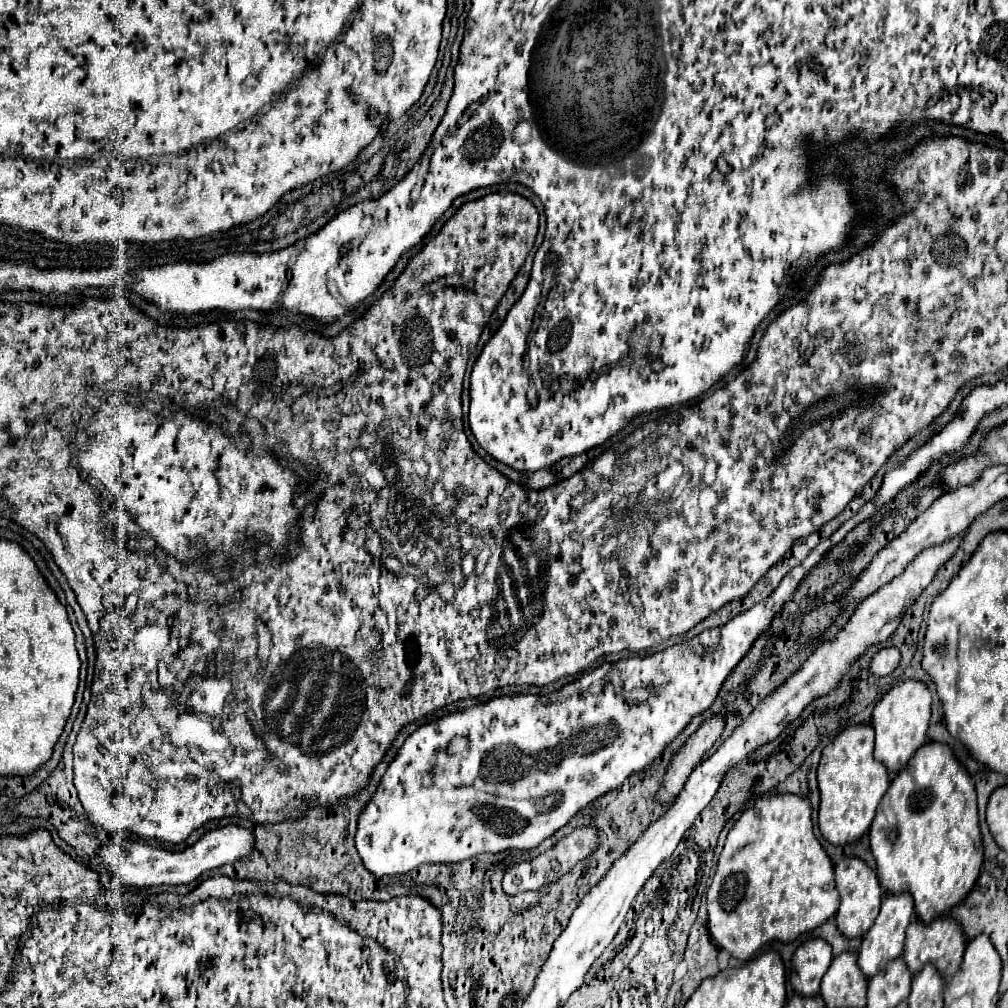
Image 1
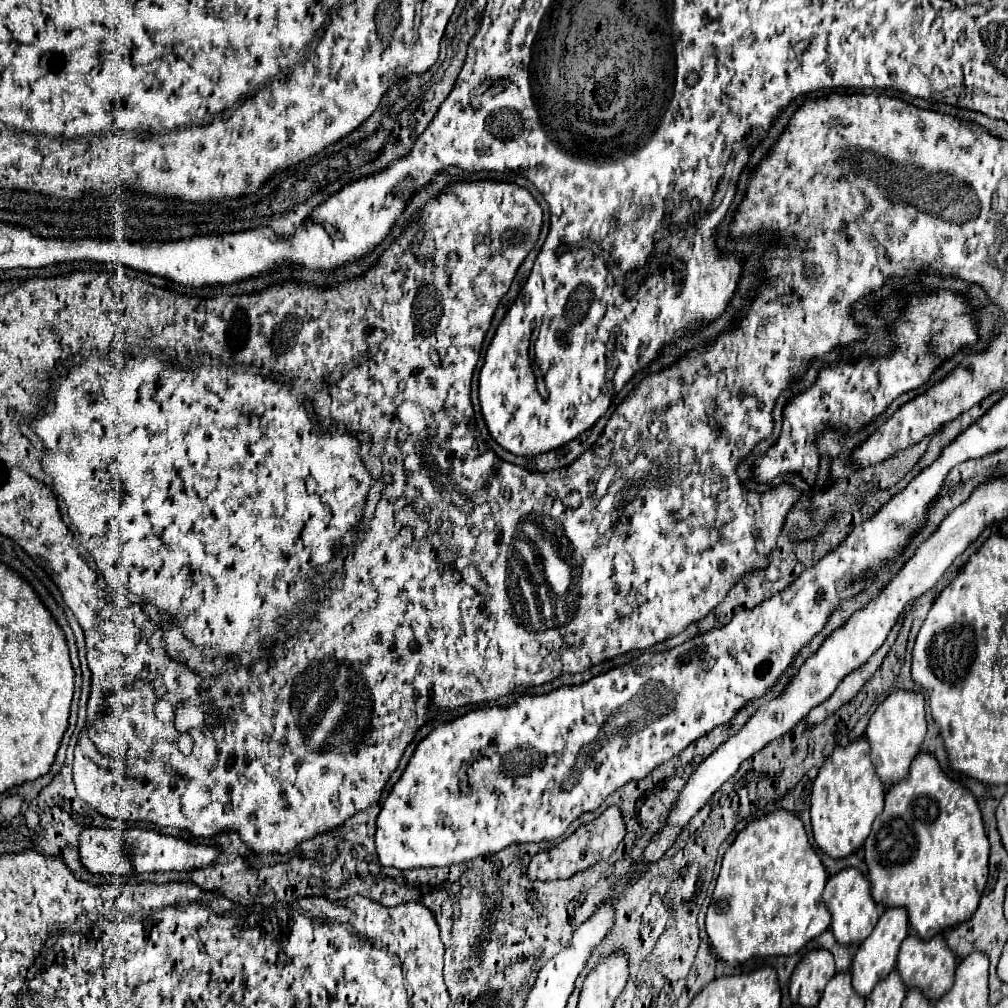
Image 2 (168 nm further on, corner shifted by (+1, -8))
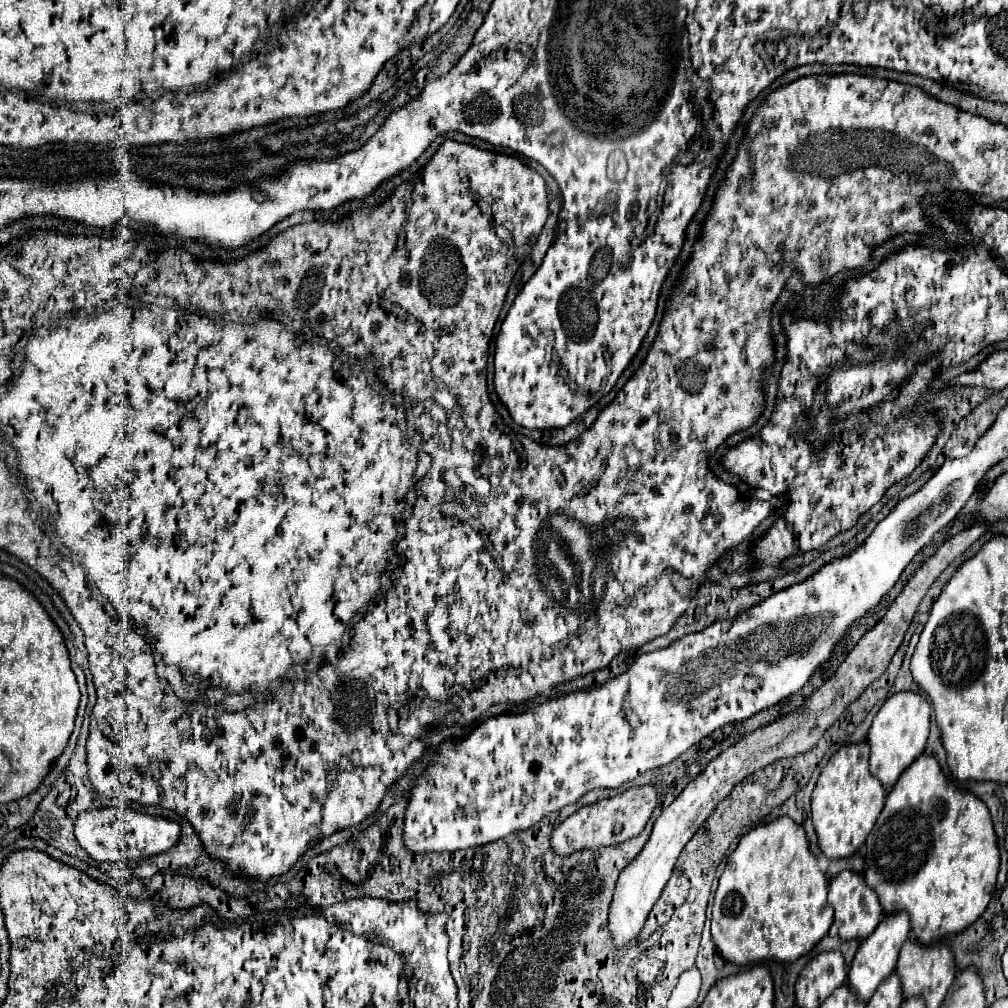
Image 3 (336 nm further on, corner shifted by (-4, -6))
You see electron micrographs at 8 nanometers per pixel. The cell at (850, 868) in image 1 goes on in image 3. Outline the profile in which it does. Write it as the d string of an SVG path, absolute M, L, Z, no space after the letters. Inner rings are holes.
M844 870L832 882L828 890L828 904L834 908L834 922L842 940L866 940L882 918L882 906L876 898L876 892L864 882L862 874Z

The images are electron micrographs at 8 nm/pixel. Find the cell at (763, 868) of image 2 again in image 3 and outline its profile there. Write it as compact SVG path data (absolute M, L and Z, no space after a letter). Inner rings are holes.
M782 816L756 826L742 836L736 850L728 856L718 882L712 908L716 950L724 960L738 966L744 956L794 962L810 952L834 922L832 908L826 904L826 892L828 878L820 870L800 824Z

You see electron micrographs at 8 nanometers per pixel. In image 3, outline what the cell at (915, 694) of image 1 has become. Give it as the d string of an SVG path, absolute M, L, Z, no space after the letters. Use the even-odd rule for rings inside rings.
M898 692L890 696L884 706L874 716L874 722L868 732L870 744L870 772L880 778L884 788L890 792L900 774L924 752L926 738L930 730L930 704L922 694L916 692Z

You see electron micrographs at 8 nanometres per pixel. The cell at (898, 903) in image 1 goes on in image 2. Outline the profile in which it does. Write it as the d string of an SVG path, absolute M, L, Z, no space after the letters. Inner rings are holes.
M889 908L883 912L883 916L879 918L879 922L875 924L871 936L859 946L853 964L851 964L851 976L853 976L853 988L855 992L859 992L859 996L867 998L869 992L873 990L873 986L883 980L897 962L897 952L901 946L901 940L909 934L909 916L905 908Z

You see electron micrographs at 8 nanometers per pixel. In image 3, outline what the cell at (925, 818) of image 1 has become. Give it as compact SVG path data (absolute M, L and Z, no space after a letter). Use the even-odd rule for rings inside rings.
M920 754L912 766L908 766L908 770L904 770L904 774L898 778L896 786L892 788L892 792L886 798L884 810L878 818L878 822L874 824L874 830L870 832L868 840L866 840L866 870L864 870L864 880L868 882L868 886L872 886L878 894L878 900L884 908L886 914L896 912L896 910L906 910L910 914L910 922L912 922L912 932L916 934L916 938L924 944L928 942L936 942L940 938L944 938L946 934L958 934L960 930L966 930L988 906L990 898L992 898L992 890L996 886L996 874L998 874L998 864L1000 864L1000 854L998 854L998 846L996 846L996 834L992 828L992 820L990 820L990 812L986 808L986 804L976 798L970 792L960 792L942 772L938 760L932 754Z

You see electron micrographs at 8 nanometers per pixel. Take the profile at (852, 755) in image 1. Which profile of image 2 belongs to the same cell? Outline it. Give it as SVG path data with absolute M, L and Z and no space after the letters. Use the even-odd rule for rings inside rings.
M857 738L847 746L837 746L823 762L811 792L811 826L815 844L831 858L845 858L863 846L873 820L883 810L883 786L869 758L869 742Z

